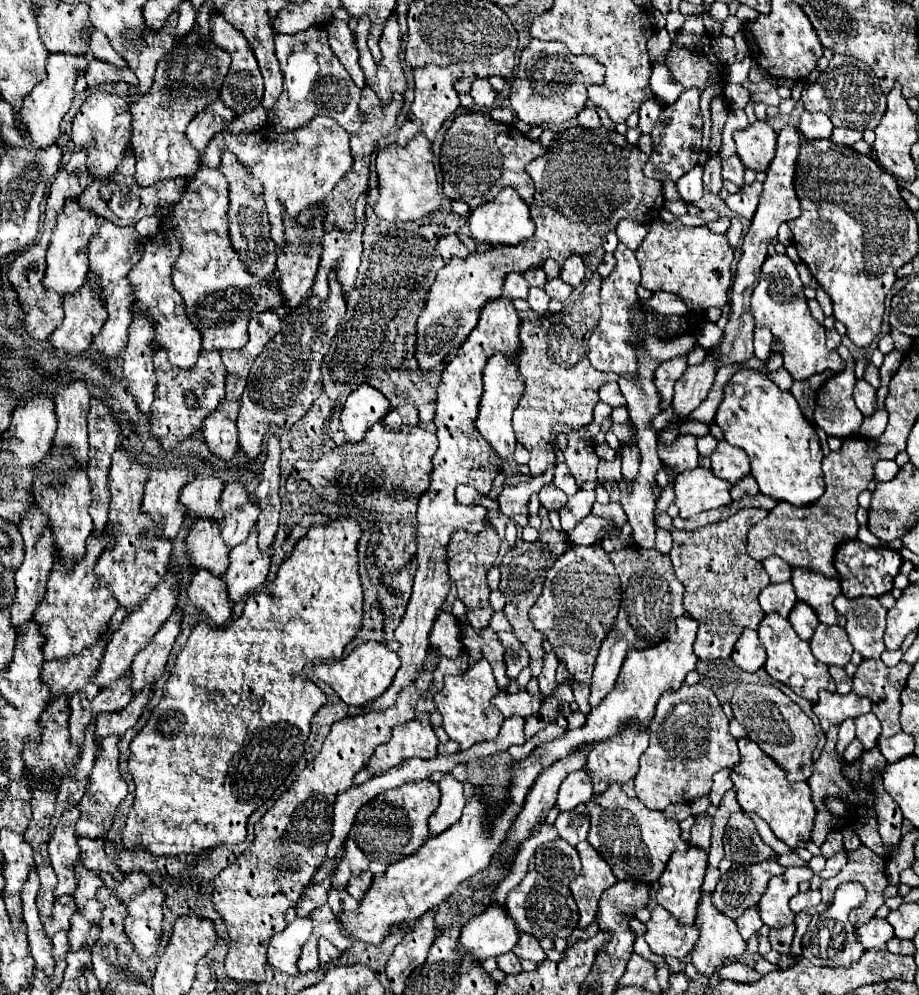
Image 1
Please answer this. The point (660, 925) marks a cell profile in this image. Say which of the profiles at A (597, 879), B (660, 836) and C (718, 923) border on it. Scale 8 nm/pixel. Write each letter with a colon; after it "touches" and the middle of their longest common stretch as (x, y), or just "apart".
A: apart
B: apart
C: touches (696, 940)

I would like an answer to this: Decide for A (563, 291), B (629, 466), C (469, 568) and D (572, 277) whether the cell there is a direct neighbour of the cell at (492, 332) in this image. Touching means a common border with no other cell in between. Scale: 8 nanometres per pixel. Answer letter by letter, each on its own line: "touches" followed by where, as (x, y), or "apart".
A: apart
B: apart
C: touches (448, 544)
D: apart

